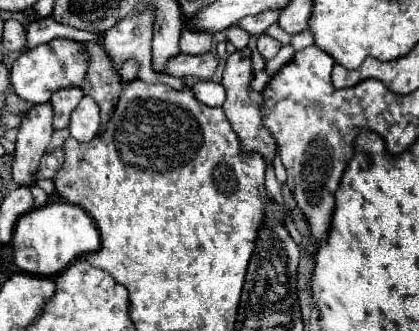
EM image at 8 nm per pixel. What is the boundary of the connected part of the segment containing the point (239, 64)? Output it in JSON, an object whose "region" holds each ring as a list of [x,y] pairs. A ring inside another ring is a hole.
{"region":[[[246,46],[246,48],[230,54],[224,64],[222,86],[226,88],[226,102],[222,108],[226,112],[228,122],[232,124],[234,132],[242,140],[242,148],[260,152],[264,156],[264,160],[272,160],[276,142],[274,142],[274,138],[270,138],[270,130],[266,130],[266,126],[262,126],[262,94],[252,90],[250,82],[252,82],[252,50]]]}

